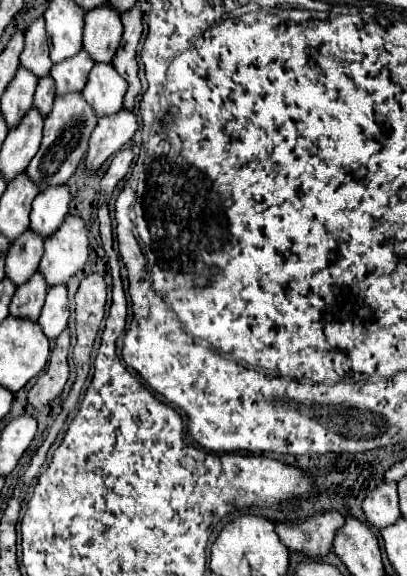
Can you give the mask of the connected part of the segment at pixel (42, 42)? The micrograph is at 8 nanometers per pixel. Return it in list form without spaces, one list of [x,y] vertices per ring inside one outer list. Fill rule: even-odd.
[[[35,19],[25,31],[25,47],[21,53],[21,65],[33,71],[33,75],[43,77],[49,75],[51,59],[49,59],[49,43],[45,33],[45,19]]]

